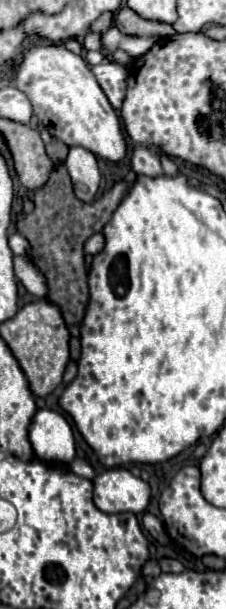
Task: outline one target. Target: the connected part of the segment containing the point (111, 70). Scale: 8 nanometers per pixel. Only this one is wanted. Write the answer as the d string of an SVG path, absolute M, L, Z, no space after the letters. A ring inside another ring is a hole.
M104 62L98 66L92 66L92 74L96 76L96 80L98 80L100 88L104 90L104 94L108 96L110 104L118 110L124 102L128 70L116 62Z

